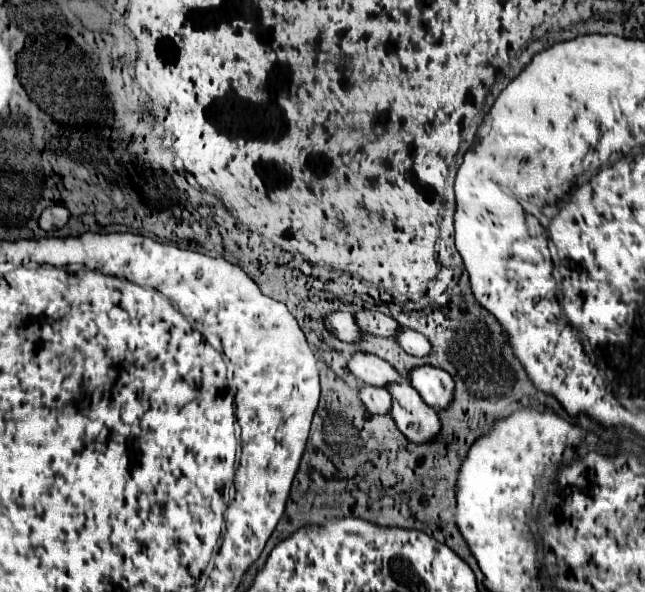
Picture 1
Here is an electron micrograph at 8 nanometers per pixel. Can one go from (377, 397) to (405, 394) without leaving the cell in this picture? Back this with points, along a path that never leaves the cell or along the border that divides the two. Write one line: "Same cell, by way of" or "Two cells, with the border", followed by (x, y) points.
Two cells, with the border (385, 387), (385, 389), (388, 391), (389, 397), (392, 397), (391, 407), (389, 407), (389, 414)

